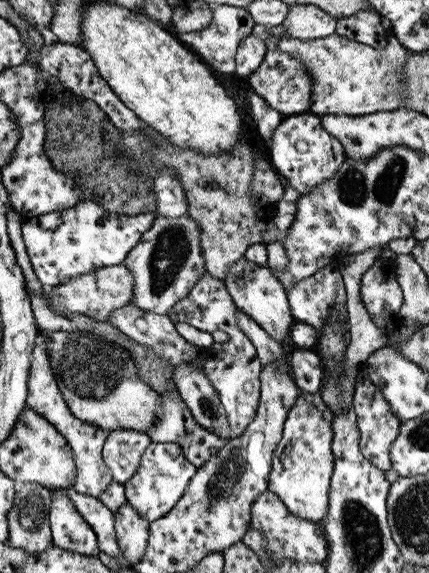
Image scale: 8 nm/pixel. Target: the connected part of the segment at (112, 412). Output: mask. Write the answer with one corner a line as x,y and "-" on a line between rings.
56,331
46,336
47,352
60,393
76,417
104,430
147,433
159,419
160,395
139,377
133,355
108,338
88,331

